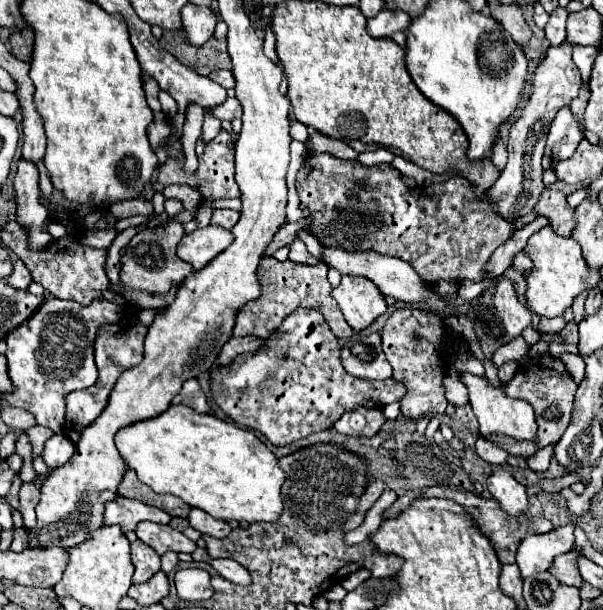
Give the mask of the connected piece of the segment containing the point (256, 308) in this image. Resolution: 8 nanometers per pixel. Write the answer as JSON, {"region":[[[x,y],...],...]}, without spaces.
{"region":[[[264,257],[260,267],[258,267],[258,279],[260,279],[260,285],[262,285],[262,295],[258,297],[258,301],[248,303],[248,305],[244,305],[238,311],[238,319],[236,319],[236,327],[234,327],[234,337],[254,335],[254,337],[266,339],[300,305],[304,309],[318,309],[322,313],[322,317],[326,319],[326,323],[330,325],[332,333],[338,339],[350,337],[354,331],[344,321],[336,301],[330,295],[332,285],[328,283],[326,273],[328,273],[328,267],[322,265],[322,263],[318,263],[316,267],[306,267],[306,265],[296,265],[292,261],[276,261],[274,257]]]}

